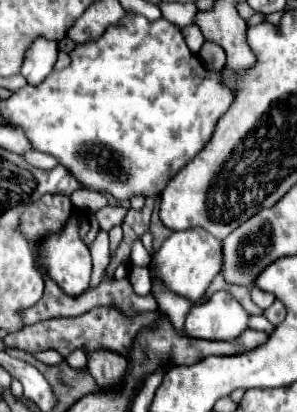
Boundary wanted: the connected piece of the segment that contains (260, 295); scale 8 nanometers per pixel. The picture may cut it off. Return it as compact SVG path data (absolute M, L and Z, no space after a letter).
M252 287L252 289L250 289L250 295L252 295L252 301L254 301L260 309L270 307L270 305L274 303L274 299L276 299L272 293L266 293L266 291L258 289L258 287Z

